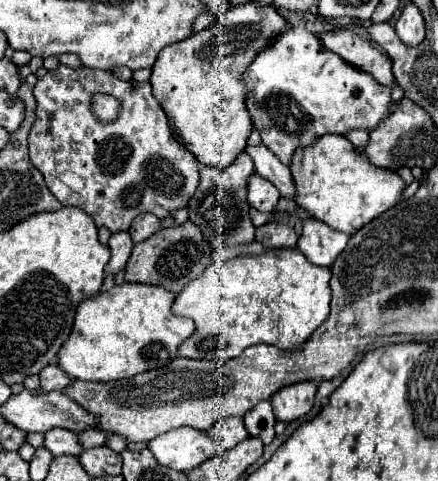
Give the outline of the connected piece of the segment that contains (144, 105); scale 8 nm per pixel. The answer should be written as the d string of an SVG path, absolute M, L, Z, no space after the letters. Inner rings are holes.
M59 64L57 70L47 72L33 88L37 98L37 118L29 132L29 156L35 168L45 176L49 190L63 206L77 206L89 214L97 228L105 226L111 232L129 230L137 214L151 212L159 218L169 218L179 208L185 208L199 184L199 164L173 134L167 114L153 98L149 82L129 80L123 82L111 72L93 68L67 68ZM93 94L109 94L119 104L119 118L113 122L101 122L93 110Z

